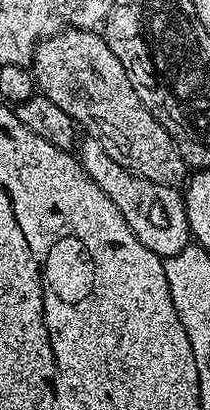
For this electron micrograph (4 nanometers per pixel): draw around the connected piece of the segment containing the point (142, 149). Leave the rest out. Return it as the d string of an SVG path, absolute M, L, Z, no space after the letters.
M70 27L52 33L50 37L44 37L36 44L33 50L33 72L38 92L42 96L53 99L65 115L69 115L75 121L80 130L86 131L95 137L105 147L109 159L113 163L121 163L130 173L141 175L153 183L161 183L170 189L179 189L188 180L189 166L187 160L177 151L169 131L165 131L163 124L151 114L137 99L137 91L133 91L133 83L129 83L129 75L117 59L117 55L109 47L106 36L95 29L72 29Z

